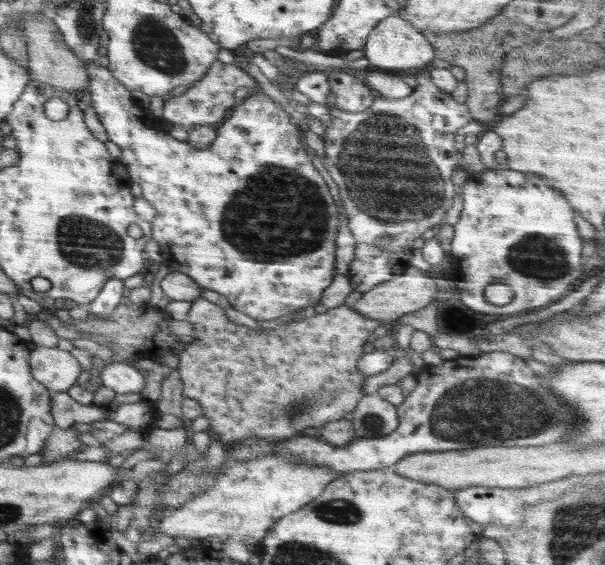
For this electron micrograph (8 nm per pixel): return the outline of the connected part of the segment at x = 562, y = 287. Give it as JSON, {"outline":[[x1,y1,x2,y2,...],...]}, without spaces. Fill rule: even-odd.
{"outline":[[479,169,459,189,459,194,463,208,458,222,453,225,454,236,450,241,452,262,448,266,447,275,454,280,459,299,468,308,496,316,510,316,524,310,542,308,552,300,558,300,582,276,584,242,576,232,574,210,560,192,546,186,538,176,514,169],[496,282,510,286,513,291,510,304,494,305,484,300,484,289]]}

